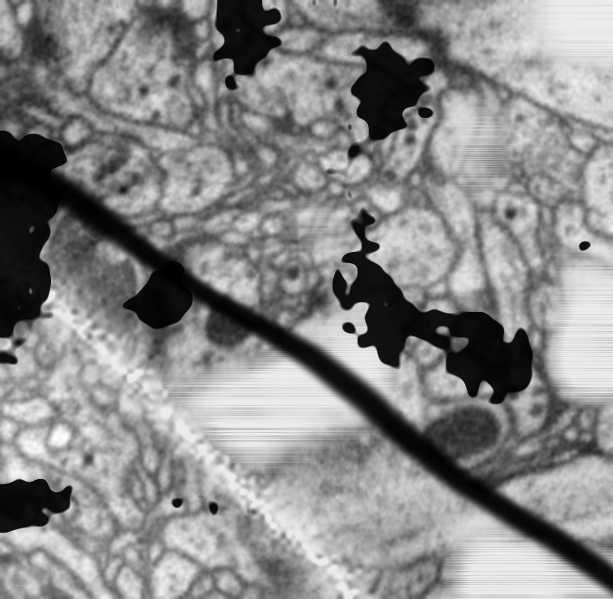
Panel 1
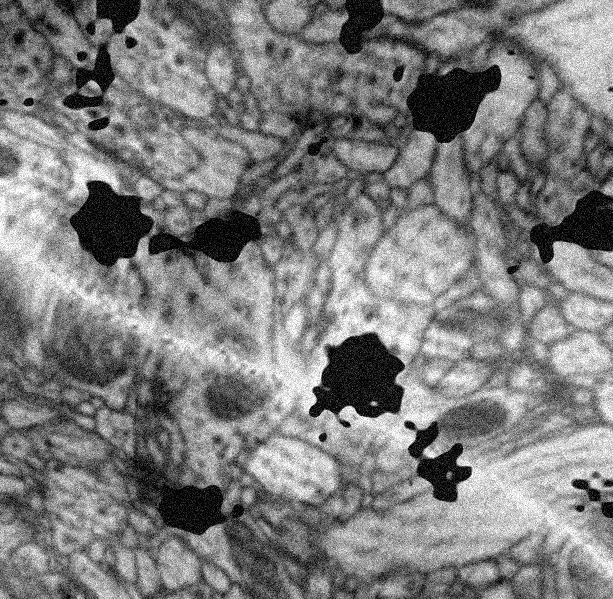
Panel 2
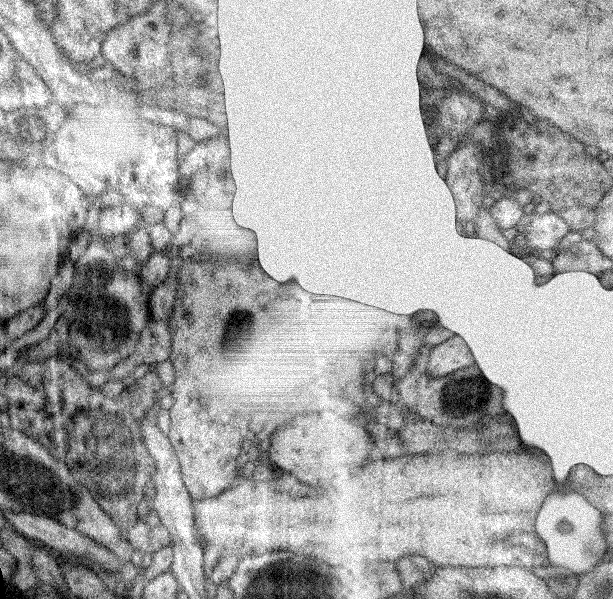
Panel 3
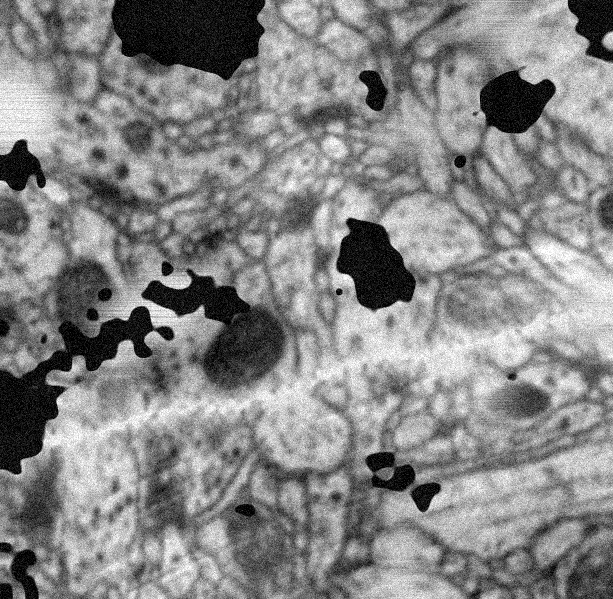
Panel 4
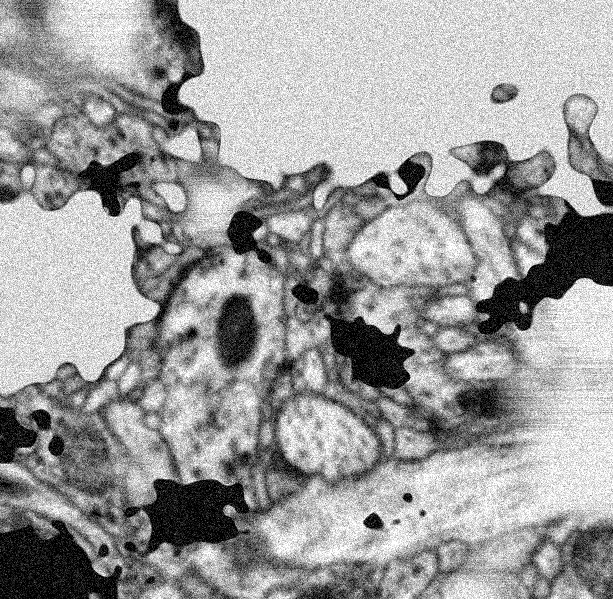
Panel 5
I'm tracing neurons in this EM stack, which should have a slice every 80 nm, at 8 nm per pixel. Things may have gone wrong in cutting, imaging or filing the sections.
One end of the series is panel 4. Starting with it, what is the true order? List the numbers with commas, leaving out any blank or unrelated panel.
4, 2, 1, 5, 3

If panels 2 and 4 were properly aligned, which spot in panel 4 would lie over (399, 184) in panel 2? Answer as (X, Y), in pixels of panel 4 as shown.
(386, 172)

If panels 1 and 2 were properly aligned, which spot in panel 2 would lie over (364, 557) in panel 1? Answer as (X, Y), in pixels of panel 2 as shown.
(341, 578)

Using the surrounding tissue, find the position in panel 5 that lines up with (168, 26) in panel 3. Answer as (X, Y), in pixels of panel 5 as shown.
(149, 30)

